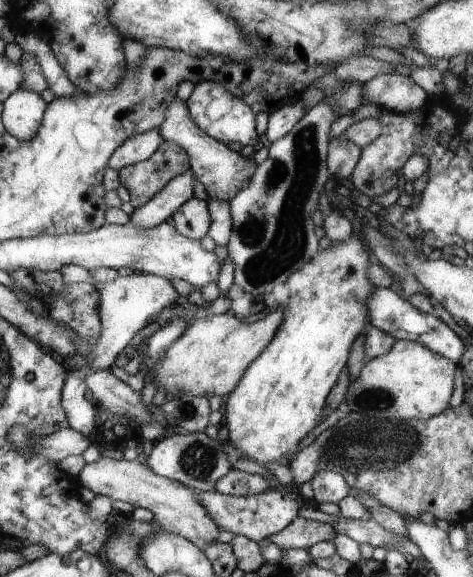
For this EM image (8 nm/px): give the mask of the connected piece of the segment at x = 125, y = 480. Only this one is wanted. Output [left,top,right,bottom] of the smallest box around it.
[78,457,220,550]

